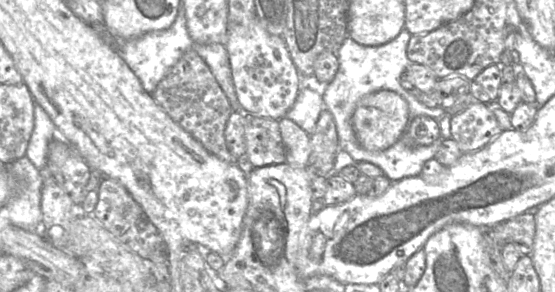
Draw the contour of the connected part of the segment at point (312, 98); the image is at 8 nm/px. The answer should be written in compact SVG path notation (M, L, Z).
M302 86L295 103L285 117L295 122L309 135L312 135L324 108L322 90Z

